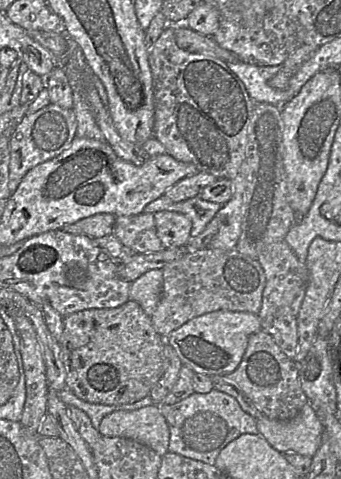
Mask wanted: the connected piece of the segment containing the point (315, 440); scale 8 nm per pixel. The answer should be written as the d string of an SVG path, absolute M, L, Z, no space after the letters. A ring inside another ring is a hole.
M309 402L290 420L275 420L263 415L257 425L258 434L285 455L293 453L312 458L323 441L323 424Z

